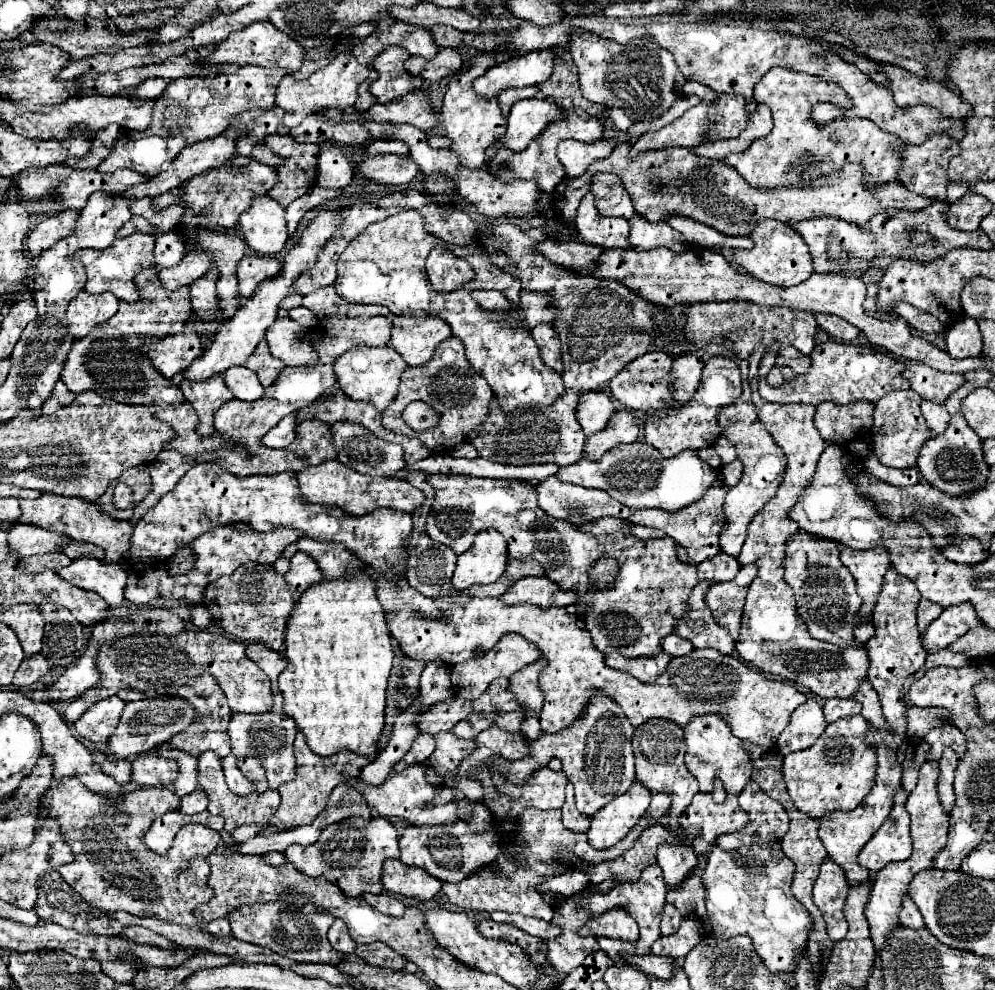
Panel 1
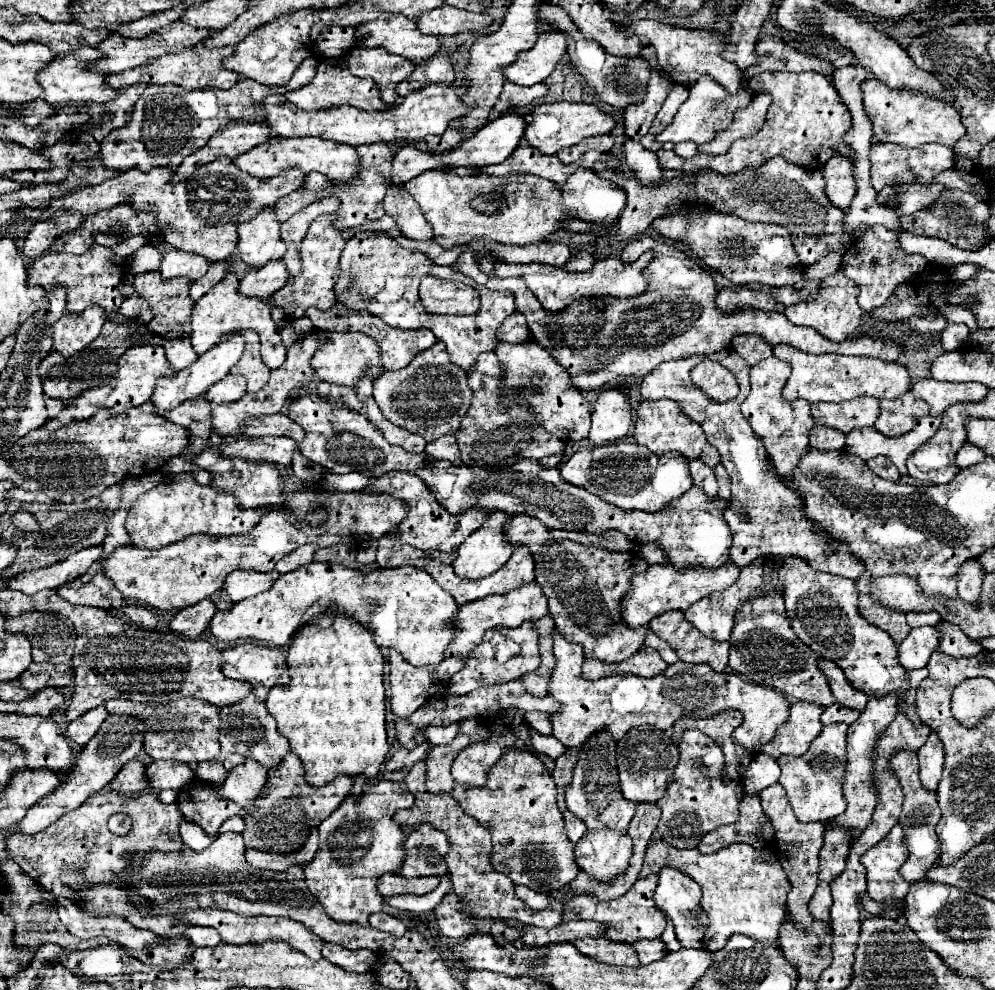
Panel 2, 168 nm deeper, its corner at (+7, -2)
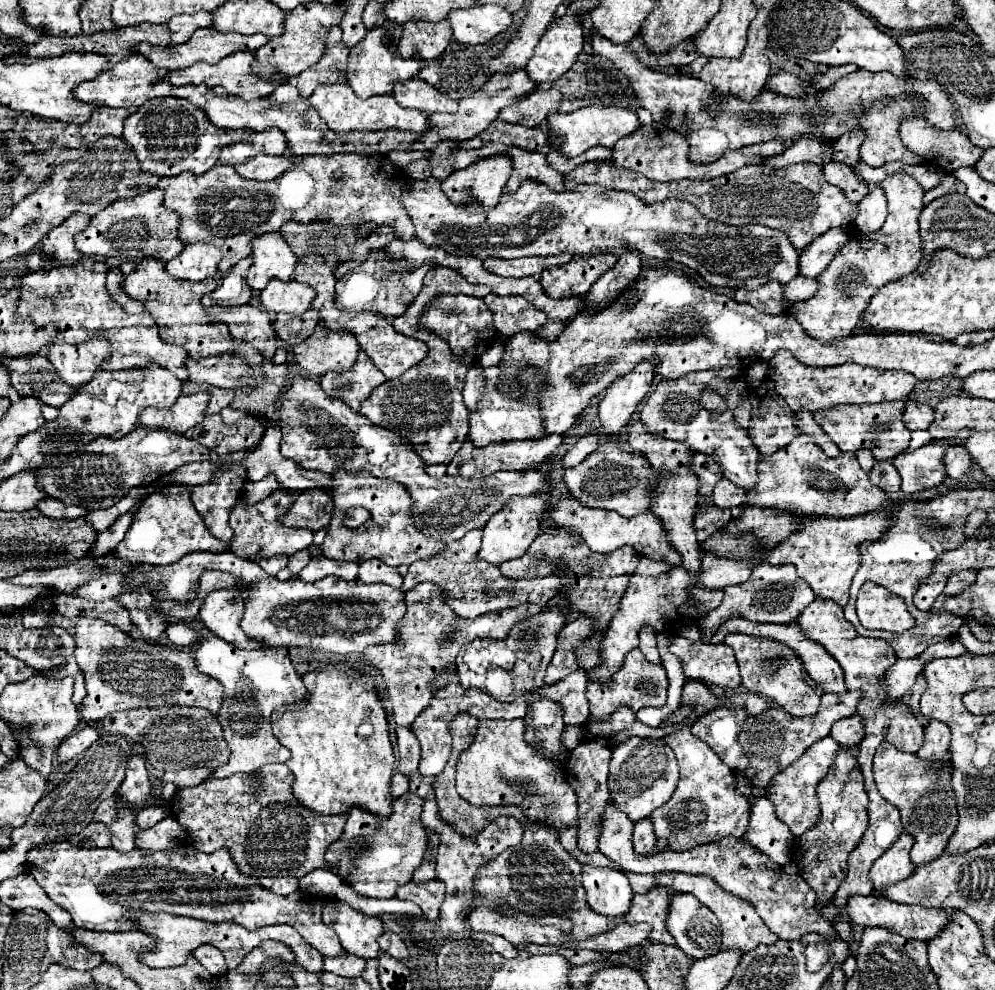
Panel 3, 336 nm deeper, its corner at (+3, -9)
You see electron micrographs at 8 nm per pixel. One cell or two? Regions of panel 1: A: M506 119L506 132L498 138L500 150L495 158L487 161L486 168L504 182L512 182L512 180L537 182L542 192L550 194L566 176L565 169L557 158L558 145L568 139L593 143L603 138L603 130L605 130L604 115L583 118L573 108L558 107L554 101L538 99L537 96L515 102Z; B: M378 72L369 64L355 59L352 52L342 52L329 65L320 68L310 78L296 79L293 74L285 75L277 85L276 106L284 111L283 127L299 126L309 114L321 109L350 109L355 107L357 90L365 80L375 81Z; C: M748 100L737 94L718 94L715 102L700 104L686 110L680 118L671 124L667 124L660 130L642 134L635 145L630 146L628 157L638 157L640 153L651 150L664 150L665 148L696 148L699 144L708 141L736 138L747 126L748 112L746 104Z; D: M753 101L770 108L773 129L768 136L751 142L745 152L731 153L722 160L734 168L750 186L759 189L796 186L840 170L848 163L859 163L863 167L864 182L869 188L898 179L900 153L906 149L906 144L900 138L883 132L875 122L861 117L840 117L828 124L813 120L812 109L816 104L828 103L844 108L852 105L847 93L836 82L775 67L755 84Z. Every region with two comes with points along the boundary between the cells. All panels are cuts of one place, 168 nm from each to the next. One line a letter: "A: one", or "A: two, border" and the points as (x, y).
A: two, border (560, 107), (563, 116), (551, 121), (520, 151), (500, 146)
B: one
C: one
D: one

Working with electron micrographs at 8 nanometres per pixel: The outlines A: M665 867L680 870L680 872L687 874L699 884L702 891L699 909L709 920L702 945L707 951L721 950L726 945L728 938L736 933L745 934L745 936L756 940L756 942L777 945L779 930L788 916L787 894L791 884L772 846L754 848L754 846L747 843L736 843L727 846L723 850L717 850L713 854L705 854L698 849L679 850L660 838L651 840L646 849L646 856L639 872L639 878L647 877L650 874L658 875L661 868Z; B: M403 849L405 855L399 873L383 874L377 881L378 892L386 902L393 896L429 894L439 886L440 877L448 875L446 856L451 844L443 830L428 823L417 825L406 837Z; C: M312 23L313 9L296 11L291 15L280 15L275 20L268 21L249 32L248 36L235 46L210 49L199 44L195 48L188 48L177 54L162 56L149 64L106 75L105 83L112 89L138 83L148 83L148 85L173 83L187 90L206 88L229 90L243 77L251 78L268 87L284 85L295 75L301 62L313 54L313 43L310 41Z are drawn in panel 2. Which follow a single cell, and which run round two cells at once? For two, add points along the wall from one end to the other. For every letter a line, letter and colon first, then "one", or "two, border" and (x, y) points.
A: one
B: two, border (398, 873), (405, 877), (419, 875), (437, 875), (439, 877)
C: two, border (234, 46), (233, 52), (222, 62), (225, 67), (234, 71), (240, 77)

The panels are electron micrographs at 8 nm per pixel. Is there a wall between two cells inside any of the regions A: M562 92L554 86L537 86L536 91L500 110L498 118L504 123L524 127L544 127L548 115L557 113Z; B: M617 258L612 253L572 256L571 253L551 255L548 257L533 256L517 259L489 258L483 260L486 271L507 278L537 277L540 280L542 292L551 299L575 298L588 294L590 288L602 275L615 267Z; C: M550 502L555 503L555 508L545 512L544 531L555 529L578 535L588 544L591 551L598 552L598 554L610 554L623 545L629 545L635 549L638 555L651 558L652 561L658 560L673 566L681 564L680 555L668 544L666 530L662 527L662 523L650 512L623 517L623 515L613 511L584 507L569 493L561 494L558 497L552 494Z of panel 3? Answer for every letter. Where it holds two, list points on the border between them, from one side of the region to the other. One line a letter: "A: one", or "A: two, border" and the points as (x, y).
A: one
B: two, border (573, 256), (568, 262), (546, 267), (538, 275), (539, 277)
C: one

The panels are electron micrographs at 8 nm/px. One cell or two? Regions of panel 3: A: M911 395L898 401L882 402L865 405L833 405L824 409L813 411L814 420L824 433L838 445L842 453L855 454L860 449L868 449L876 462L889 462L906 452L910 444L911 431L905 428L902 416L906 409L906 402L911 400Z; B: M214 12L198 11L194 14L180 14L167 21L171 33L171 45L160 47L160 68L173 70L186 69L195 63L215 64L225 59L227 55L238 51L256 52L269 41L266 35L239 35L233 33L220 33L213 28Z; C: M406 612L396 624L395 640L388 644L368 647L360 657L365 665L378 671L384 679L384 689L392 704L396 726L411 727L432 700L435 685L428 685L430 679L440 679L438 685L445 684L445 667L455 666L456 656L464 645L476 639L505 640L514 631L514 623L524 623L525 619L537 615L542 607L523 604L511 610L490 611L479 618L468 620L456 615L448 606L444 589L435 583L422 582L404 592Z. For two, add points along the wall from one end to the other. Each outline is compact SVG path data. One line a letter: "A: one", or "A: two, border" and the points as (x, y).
A: one
B: two, border (212, 28), (200, 27), (183, 42), (171, 44)
C: one

